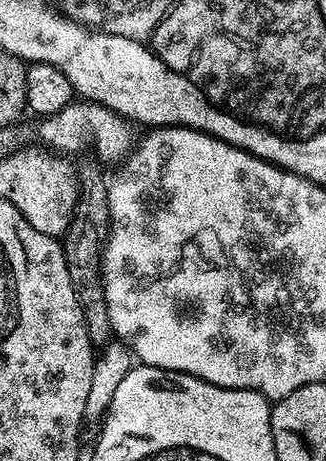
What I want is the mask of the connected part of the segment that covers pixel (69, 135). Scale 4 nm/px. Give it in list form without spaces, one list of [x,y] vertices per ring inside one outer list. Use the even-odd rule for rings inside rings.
[[[75,101],[69,103],[64,109],[60,109],[60,113],[39,118],[37,122],[38,139],[43,143],[42,147],[62,157],[78,155],[81,151],[94,151],[93,158],[99,164],[118,165],[130,155],[136,143],[136,137],[134,139],[133,133],[130,132],[131,124],[126,116],[119,115],[117,111],[108,110],[100,103]]]

